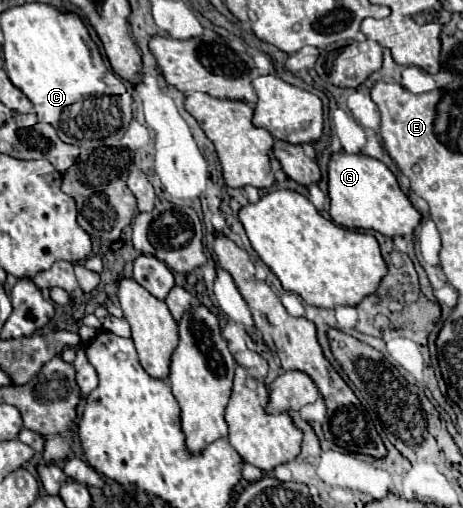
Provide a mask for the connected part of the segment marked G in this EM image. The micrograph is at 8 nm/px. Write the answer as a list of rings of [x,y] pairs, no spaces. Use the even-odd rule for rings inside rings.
[[[336,153],[328,165],[328,197],[330,217],[346,229],[378,231],[384,237],[410,237],[420,225],[422,215],[412,207],[410,199],[398,187],[392,171],[378,159],[366,155]]]

